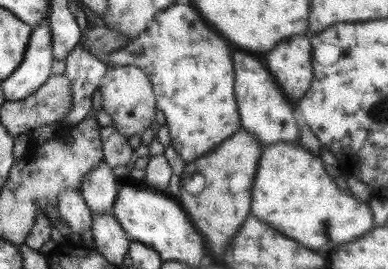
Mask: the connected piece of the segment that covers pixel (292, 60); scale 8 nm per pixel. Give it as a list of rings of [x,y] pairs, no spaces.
[[[289,36],[281,40],[265,56],[265,67],[274,76],[277,86],[286,98],[299,100],[309,90],[312,82],[312,48],[305,36]]]

